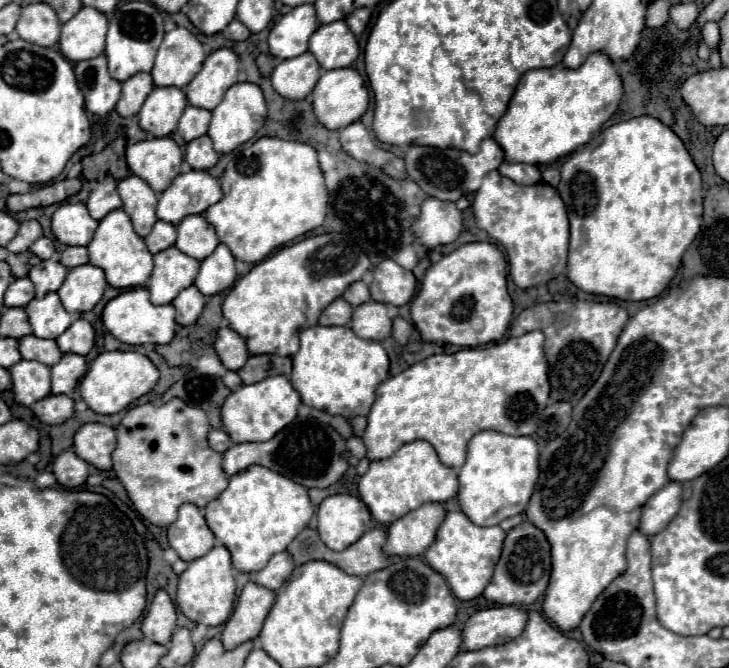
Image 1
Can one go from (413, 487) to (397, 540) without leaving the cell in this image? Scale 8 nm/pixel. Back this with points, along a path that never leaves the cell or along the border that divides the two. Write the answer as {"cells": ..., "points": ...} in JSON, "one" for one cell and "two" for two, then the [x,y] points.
{"cells":"two","points":[[385,527],[397,521],[400,517],[404,517],[406,513],[418,509],[424,503],[443,503],[447,505]]}

